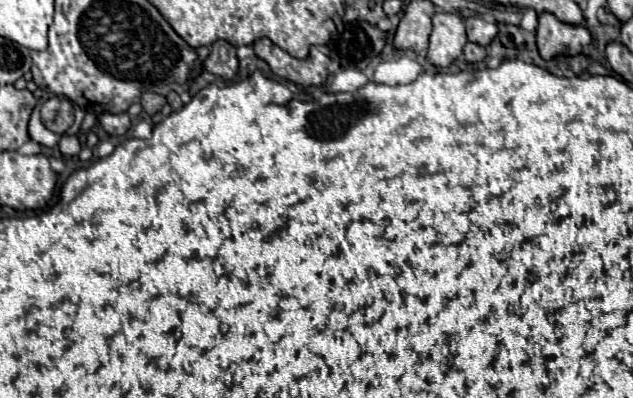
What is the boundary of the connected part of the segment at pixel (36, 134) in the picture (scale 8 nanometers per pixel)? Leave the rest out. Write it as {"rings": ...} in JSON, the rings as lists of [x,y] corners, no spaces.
{"rings":[[[39,99],[37,107],[33,109],[33,115],[31,115],[31,121],[29,121],[29,135],[31,135],[31,139],[37,141],[39,145],[55,147],[55,143],[61,139],[61,135],[49,131],[49,129],[41,123],[41,119],[39,119],[39,109],[41,109],[41,105],[43,105],[43,101],[45,101],[45,99]]]}

